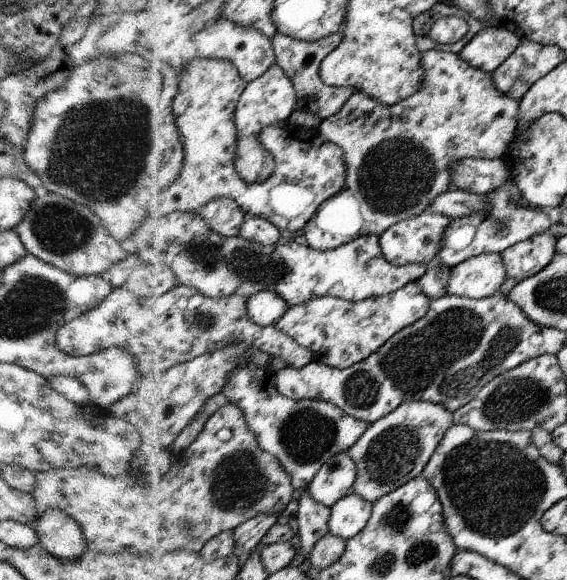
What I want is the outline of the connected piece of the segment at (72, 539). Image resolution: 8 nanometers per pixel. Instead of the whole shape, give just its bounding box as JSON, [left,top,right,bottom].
[35,509,87,561]

